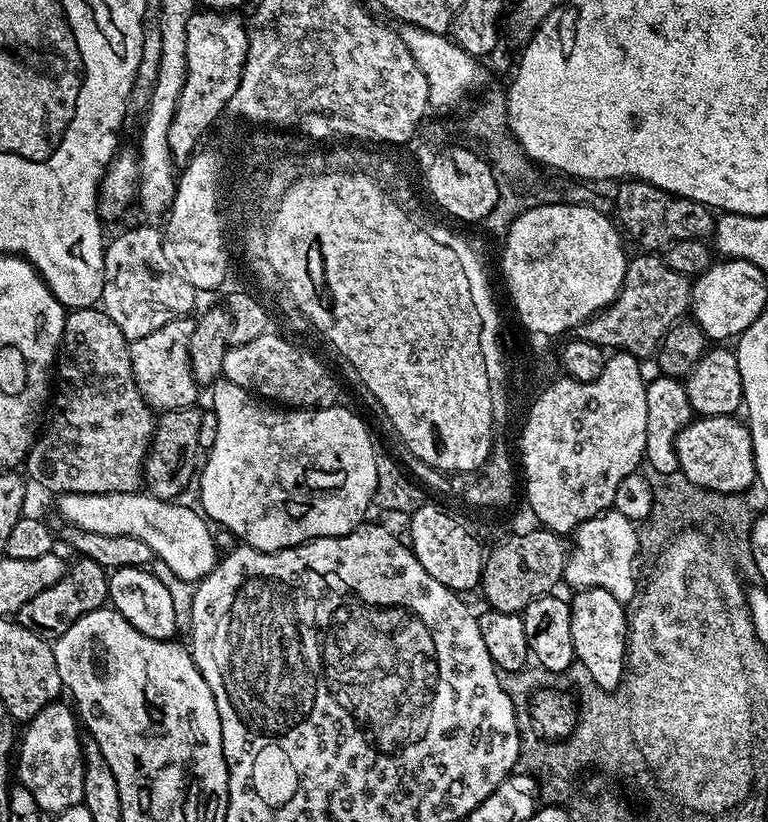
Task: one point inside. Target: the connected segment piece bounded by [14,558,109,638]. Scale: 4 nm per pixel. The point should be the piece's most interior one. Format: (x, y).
(84, 588)

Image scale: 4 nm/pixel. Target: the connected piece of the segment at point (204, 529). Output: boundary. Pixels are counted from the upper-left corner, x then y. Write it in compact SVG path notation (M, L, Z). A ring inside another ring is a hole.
M65 492L59 497L60 512L68 519L67 523L83 532L106 534L107 536L133 536L146 546L150 546L153 557L161 560L180 580L199 582L208 576L218 563L216 556L216 540L212 537L213 529L209 521L196 508L187 508L178 502L160 500L157 496L138 492L111 492L110 494L78 494Z

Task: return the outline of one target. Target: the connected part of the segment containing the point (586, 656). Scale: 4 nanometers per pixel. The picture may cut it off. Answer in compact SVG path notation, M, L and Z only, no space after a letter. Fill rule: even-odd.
M582 588L571 597L570 603L573 609L570 618L570 634L574 642L576 659L590 670L599 688L609 690L619 689L626 676L626 657L628 655L628 621L629 613L625 605L614 598L607 590L597 588ZM580 607L584 609L580 612Z

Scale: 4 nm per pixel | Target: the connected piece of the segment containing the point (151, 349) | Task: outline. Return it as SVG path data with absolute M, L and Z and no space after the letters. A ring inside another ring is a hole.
M180 316L177 320L166 322L166 326L138 338L128 345L130 366L134 370L134 382L142 398L157 413L163 414L179 408L190 408L197 403L198 385L191 372L190 336L194 333L195 319Z

